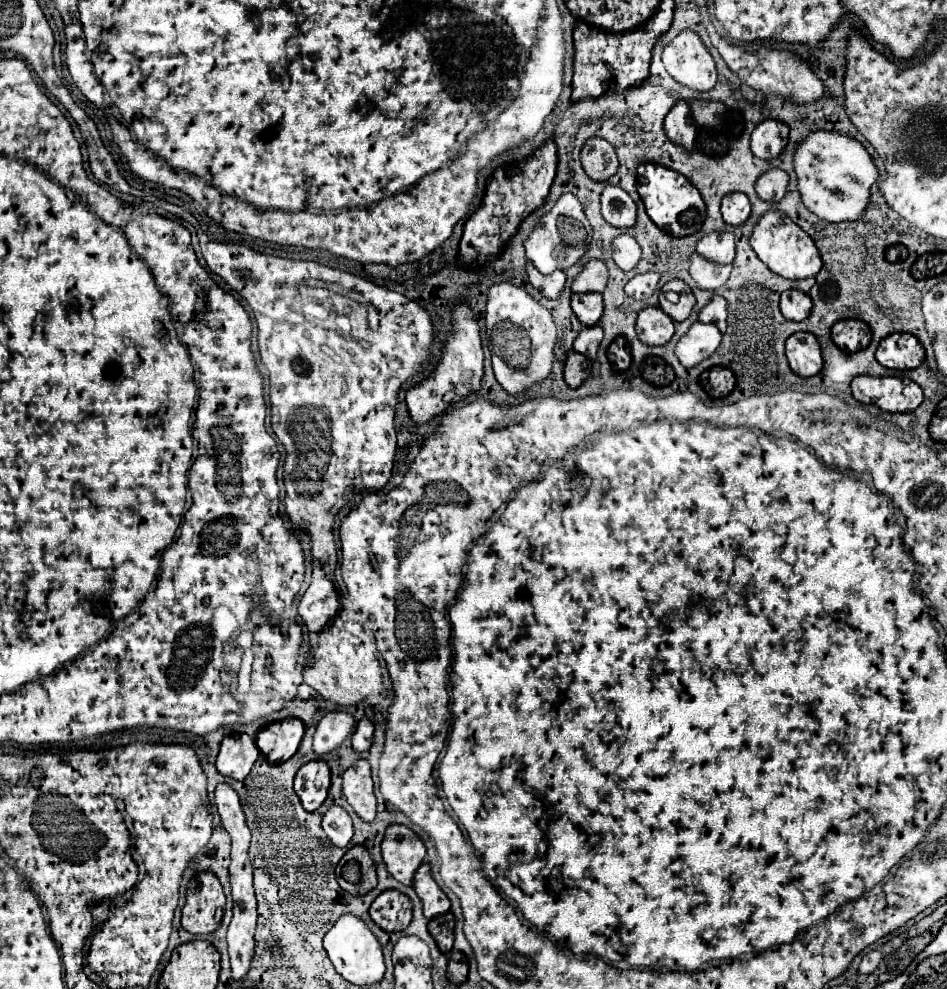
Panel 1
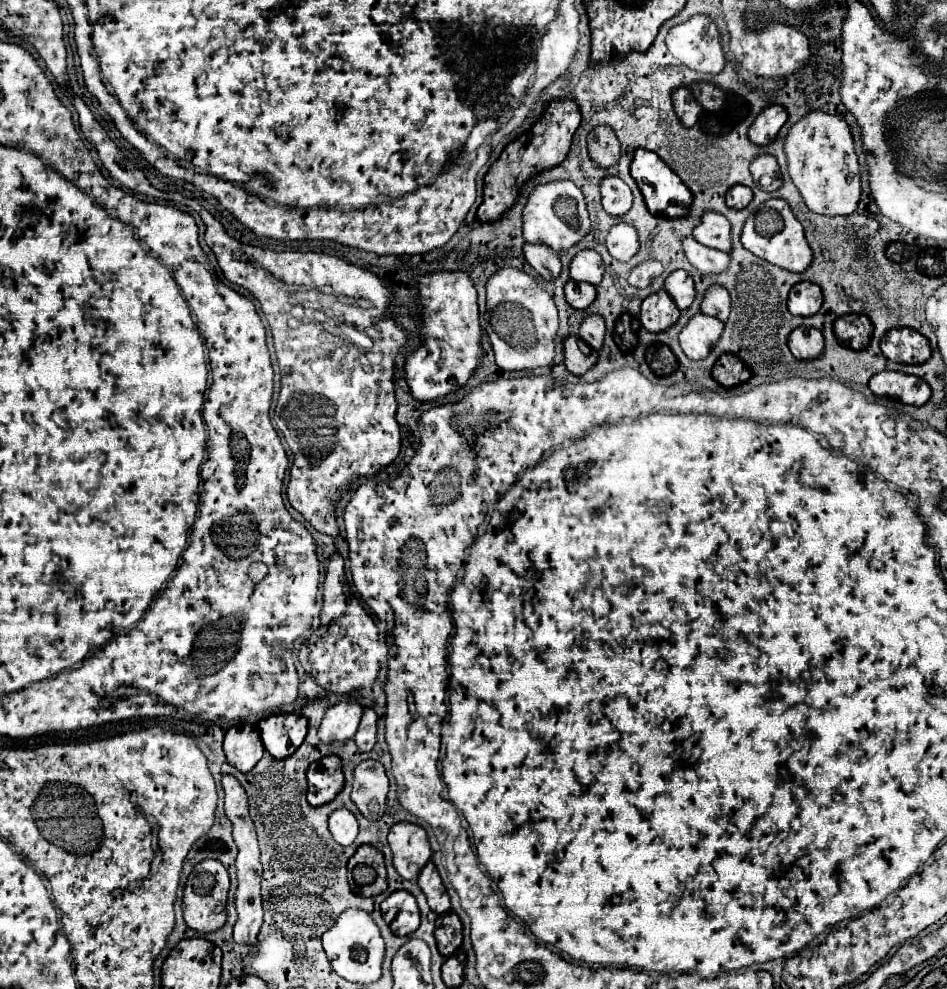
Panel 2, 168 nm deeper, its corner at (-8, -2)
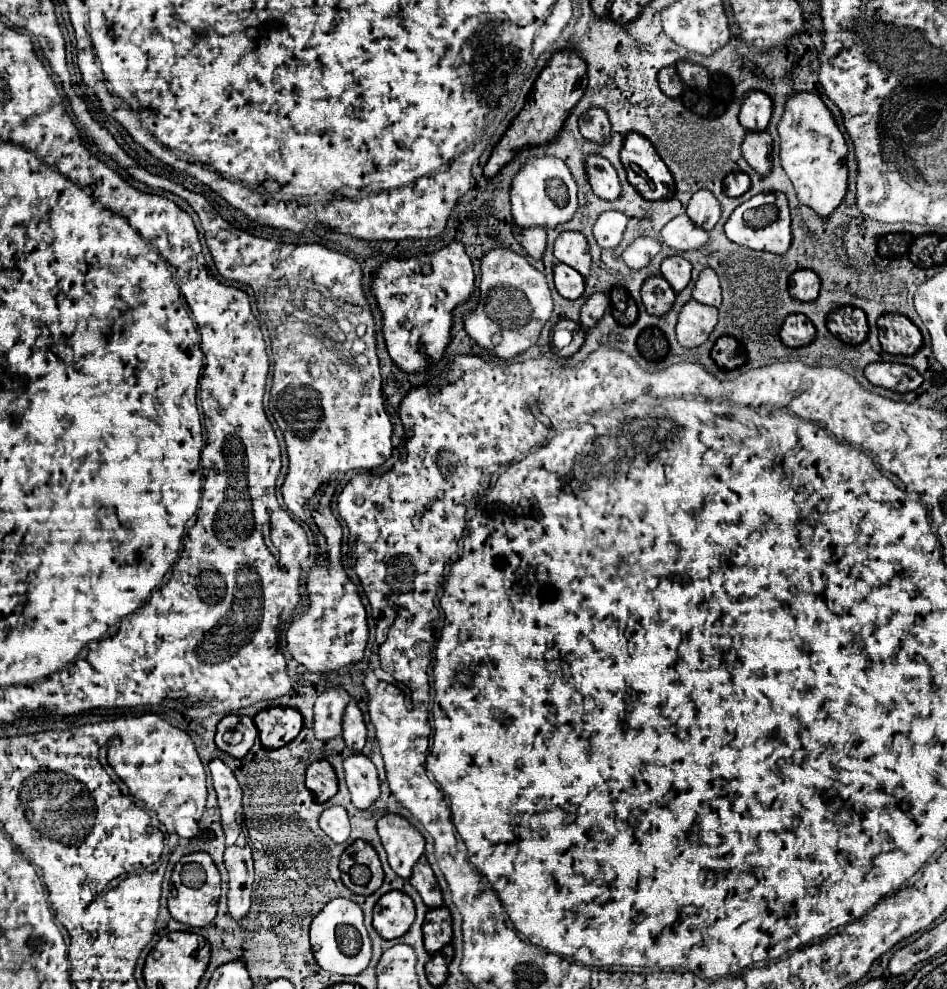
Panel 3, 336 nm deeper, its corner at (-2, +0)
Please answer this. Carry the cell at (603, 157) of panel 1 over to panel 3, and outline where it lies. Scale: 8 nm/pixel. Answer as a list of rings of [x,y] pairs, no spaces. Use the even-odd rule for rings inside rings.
[[[590,108],[582,114],[580,118],[580,134],[596,144],[610,144],[610,120],[604,110],[600,108]]]

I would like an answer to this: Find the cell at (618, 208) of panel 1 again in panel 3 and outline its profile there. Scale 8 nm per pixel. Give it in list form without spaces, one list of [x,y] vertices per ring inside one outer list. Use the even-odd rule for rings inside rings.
[[[588,156],[586,158],[586,172],[588,172],[588,178],[590,178],[590,186],[592,186],[592,190],[596,192],[598,198],[612,202],[620,196],[622,188],[620,188],[618,174],[606,158]]]

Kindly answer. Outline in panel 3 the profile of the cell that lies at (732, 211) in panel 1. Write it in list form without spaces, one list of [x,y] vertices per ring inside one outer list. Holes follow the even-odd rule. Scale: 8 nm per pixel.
[[[736,172],[736,174],[728,174],[722,184],[724,184],[724,194],[726,194],[726,196],[738,198],[738,196],[742,196],[744,192],[748,192],[748,188],[750,188],[750,178],[748,178],[746,174],[742,174],[742,172]]]

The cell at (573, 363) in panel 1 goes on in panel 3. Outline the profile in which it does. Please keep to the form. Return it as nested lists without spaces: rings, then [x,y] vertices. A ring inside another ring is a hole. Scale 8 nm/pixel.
[[[560,320],[560,322],[554,326],[554,330],[558,330],[558,328],[570,330],[570,332],[572,332],[572,342],[570,342],[570,346],[566,346],[564,350],[558,350],[558,348],[552,346],[552,352],[554,352],[556,356],[560,356],[560,358],[570,358],[570,356],[574,356],[574,354],[582,348],[582,344],[584,344],[584,330],[582,330],[576,322],[572,322],[572,320]]]

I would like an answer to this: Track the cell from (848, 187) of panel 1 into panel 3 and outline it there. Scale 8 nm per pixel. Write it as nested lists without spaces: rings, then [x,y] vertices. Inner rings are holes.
[[[798,92],[788,98],[784,116],[778,124],[780,134],[780,162],[788,174],[796,196],[802,204],[812,208],[818,216],[830,216],[832,210],[846,196],[846,140],[834,122],[832,112],[824,106],[820,96]]]

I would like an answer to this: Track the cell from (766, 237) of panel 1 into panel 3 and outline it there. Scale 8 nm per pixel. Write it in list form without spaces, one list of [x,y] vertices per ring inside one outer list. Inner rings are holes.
[[[768,192],[768,194],[756,194],[752,196],[748,202],[740,204],[728,218],[726,226],[726,236],[750,250],[764,250],[764,252],[772,252],[772,254],[786,254],[792,242],[792,230],[790,230],[790,210],[788,210],[788,202],[786,196],[782,192]],[[764,214],[772,214],[776,216],[774,222],[762,226],[762,216]]]

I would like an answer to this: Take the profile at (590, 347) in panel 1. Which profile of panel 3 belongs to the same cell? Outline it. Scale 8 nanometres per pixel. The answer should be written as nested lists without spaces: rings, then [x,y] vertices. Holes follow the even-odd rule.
[[[594,294],[594,296],[590,296],[588,302],[580,310],[580,326],[584,330],[594,328],[594,324],[598,324],[598,320],[602,318],[606,306],[608,306],[608,296],[606,294]]]

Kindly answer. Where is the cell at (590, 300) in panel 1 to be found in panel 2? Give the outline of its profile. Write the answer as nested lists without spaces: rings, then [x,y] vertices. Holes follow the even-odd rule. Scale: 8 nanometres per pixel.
[[[568,280],[566,286],[564,286],[564,296],[566,296],[566,302],[576,308],[576,310],[586,310],[592,300],[596,298],[596,288],[588,282],[574,282],[574,280]]]

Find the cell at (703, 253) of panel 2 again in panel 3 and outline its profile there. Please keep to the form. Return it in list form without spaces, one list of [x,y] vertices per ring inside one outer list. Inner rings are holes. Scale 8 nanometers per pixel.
[[[686,214],[672,218],[664,228],[662,228],[662,240],[670,248],[676,248],[678,252],[686,250],[698,250],[706,246],[708,232],[702,228],[696,228]]]

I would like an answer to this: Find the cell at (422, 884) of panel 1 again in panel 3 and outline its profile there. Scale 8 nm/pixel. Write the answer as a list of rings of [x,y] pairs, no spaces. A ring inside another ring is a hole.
[[[422,856],[416,862],[416,866],[412,870],[412,876],[410,876],[410,884],[420,892],[422,900],[428,908],[438,908],[438,906],[444,904],[442,902],[442,890],[440,890],[436,878],[434,878],[434,872],[432,872],[426,856]]]

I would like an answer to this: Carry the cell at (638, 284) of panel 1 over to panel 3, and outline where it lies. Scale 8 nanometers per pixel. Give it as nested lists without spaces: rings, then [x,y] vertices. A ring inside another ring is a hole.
[[[638,238],[634,240],[634,244],[630,244],[624,252],[622,252],[622,258],[626,262],[628,268],[634,268],[634,270],[642,270],[650,264],[650,260],[660,252],[662,244],[652,240],[652,238]]]

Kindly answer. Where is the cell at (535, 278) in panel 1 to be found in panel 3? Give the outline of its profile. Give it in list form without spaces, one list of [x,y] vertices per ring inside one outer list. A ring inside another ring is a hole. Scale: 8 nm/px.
[[[514,228],[514,238],[522,244],[522,248],[534,258],[542,258],[546,250],[546,232],[542,228]]]

